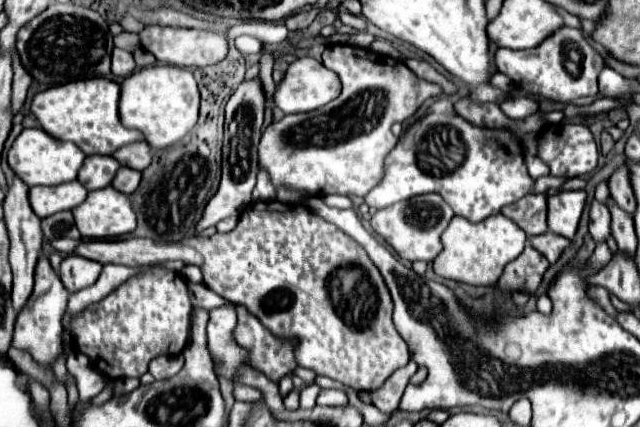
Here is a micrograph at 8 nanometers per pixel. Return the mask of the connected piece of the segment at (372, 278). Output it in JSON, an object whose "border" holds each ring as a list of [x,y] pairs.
{"border":[[[277,199],[255,201],[243,211],[239,225],[229,233],[215,233],[211,237],[185,237],[181,241],[153,241],[141,237],[83,241],[75,253],[101,265],[115,263],[125,267],[139,267],[165,261],[183,261],[197,265],[207,287],[213,289],[217,295],[235,305],[249,307],[249,311],[257,315],[261,323],[265,323],[265,327],[273,331],[273,335],[283,339],[299,339],[299,345],[295,349],[297,365],[313,369],[317,375],[341,381],[355,391],[379,389],[393,371],[409,363],[407,343],[397,333],[391,321],[393,301],[379,269],[373,265],[365,249],[355,239],[345,235],[339,227],[333,227],[333,223],[321,219],[319,215],[313,215],[313,211],[309,211],[305,205],[287,205]]]}

